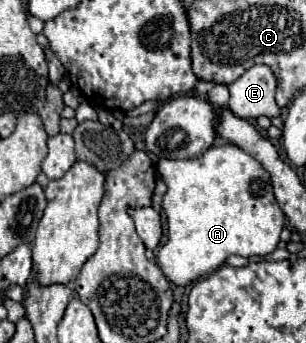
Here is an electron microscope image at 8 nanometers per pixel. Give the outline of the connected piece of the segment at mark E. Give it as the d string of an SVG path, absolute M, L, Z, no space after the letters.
M255 65L255 67L247 69L237 81L233 81L229 85L229 93L231 93L229 109L231 109L231 113L235 113L241 119L257 119L261 115L277 117L281 111L275 103L275 87L277 87L275 75L267 65Z

